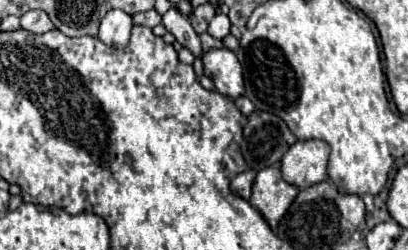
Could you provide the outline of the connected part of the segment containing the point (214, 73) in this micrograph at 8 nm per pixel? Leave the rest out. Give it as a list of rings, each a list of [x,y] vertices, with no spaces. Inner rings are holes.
[[[226,47],[210,49],[202,55],[202,63],[204,63],[204,75],[214,81],[216,89],[222,95],[236,99],[244,93],[242,67],[230,49]]]

